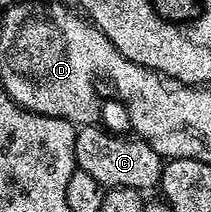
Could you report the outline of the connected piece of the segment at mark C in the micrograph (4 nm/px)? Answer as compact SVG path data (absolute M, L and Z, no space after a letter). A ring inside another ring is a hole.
M97 123L77 129L75 159L76 168L87 171L87 175L94 177L95 183L105 186L106 189L131 187L148 191L156 190L161 183L163 159L155 150L136 135L109 133Z

